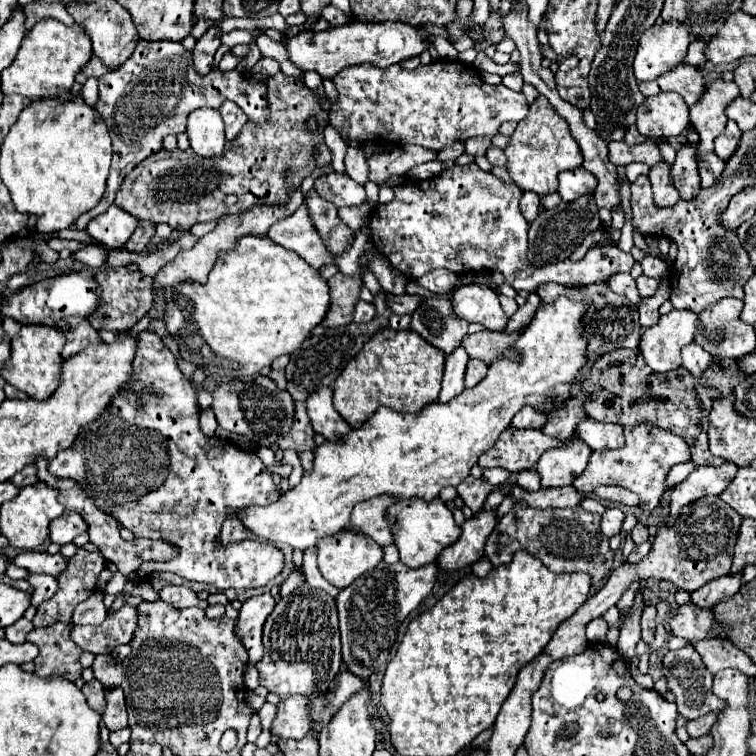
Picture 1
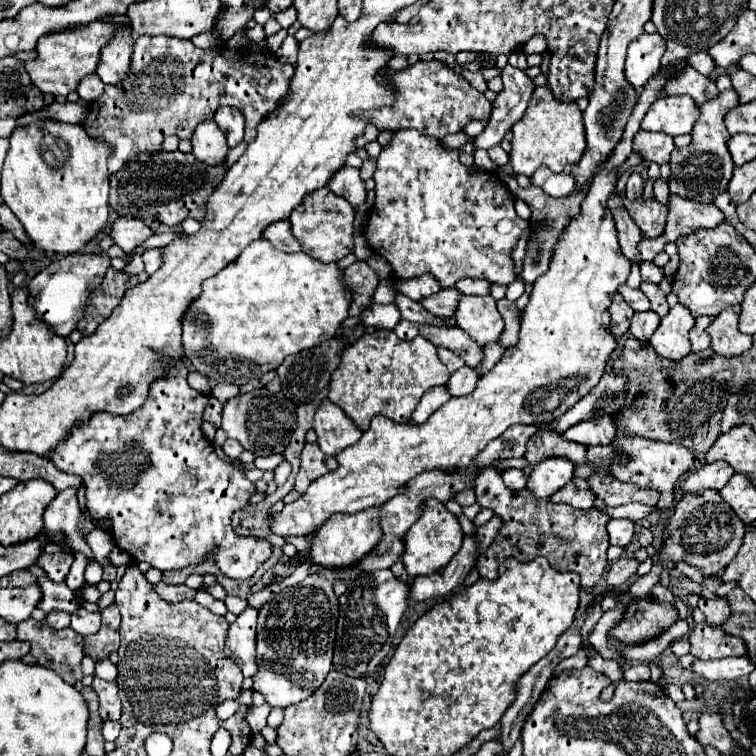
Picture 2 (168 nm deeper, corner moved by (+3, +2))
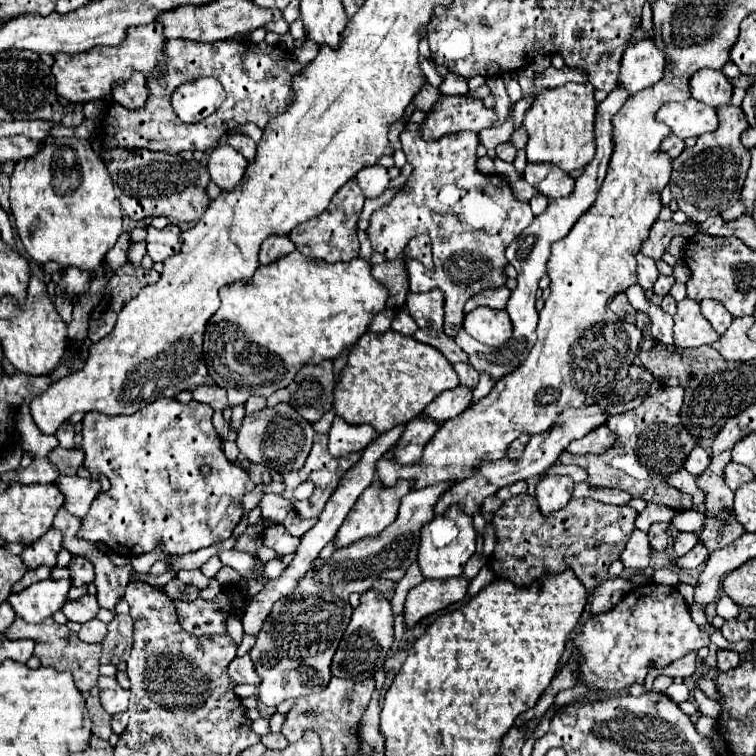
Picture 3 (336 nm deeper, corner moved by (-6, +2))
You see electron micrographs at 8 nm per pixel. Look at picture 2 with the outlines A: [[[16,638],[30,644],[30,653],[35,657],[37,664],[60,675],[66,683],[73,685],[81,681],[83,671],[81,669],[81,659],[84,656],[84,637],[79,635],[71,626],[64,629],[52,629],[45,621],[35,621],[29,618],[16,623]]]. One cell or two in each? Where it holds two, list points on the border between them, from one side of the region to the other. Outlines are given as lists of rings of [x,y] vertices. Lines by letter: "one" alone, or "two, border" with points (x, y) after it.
A: one

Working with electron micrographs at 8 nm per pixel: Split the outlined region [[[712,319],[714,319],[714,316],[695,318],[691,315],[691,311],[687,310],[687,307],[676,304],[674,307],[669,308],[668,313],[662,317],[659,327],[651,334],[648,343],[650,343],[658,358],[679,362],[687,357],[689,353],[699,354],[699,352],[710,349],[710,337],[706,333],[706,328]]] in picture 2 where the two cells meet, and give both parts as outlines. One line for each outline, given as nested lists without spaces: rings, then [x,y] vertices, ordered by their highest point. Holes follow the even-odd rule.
[[[676,304],[669,308],[648,339],[658,358],[679,362],[692,353],[689,331],[694,327],[695,320],[684,305]]]
[[[701,316],[696,318],[694,327],[689,331],[689,339],[691,342],[691,351],[699,354],[706,349],[710,349],[710,337],[706,333],[706,328],[714,316]]]

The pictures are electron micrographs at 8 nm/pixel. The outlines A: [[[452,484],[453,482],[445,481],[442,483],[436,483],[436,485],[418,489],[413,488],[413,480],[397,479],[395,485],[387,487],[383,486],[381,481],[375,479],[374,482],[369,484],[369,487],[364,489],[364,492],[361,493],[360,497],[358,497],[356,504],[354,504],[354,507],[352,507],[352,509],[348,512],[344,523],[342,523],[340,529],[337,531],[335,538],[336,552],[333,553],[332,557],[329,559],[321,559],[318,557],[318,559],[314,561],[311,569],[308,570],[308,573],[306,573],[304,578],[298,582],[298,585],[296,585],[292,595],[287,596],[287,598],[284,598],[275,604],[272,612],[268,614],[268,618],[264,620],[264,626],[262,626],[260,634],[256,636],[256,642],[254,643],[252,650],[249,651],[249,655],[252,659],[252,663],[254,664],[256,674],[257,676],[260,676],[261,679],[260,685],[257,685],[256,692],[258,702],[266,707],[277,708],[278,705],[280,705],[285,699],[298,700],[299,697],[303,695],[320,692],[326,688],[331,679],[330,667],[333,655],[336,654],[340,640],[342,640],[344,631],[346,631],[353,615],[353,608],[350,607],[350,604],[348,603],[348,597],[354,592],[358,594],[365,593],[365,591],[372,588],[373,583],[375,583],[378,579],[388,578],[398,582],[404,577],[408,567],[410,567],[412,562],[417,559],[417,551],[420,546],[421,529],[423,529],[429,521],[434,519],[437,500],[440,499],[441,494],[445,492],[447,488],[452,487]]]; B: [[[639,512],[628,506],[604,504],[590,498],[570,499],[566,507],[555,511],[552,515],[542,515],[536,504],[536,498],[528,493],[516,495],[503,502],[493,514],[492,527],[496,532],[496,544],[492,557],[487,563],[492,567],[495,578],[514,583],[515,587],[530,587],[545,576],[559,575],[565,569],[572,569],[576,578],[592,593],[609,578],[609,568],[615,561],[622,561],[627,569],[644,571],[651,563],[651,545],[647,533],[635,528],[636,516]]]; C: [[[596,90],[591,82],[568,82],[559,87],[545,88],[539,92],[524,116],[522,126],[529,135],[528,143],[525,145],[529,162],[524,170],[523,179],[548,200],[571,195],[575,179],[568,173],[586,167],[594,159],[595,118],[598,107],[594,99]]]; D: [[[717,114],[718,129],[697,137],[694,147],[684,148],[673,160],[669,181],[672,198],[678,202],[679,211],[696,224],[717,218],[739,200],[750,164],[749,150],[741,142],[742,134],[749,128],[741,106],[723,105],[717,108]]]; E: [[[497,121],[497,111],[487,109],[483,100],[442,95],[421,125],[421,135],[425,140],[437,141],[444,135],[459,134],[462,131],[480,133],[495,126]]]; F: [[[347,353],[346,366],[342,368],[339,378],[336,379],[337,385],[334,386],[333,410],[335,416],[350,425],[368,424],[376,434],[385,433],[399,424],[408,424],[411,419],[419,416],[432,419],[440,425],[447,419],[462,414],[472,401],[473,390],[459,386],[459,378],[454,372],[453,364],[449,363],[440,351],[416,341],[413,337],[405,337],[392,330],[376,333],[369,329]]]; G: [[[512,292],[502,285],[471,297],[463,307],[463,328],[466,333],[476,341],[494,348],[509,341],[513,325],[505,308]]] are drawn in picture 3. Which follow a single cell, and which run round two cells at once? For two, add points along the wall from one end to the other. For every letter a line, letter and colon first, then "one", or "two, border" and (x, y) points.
A: two, border (413, 488), (399, 501), (395, 519), (377, 534), (362, 537), (358, 541), (336, 549)
B: two, border (634, 527), (619, 554), (619, 559)
C: two, border (528, 162), (548, 162), (551, 165), (558, 166), (567, 173)
D: one
E: one
F: two, border (458, 386), (440, 392), (423, 409), (421, 415)
G: two, border (504, 310), (481, 305), (465, 314)

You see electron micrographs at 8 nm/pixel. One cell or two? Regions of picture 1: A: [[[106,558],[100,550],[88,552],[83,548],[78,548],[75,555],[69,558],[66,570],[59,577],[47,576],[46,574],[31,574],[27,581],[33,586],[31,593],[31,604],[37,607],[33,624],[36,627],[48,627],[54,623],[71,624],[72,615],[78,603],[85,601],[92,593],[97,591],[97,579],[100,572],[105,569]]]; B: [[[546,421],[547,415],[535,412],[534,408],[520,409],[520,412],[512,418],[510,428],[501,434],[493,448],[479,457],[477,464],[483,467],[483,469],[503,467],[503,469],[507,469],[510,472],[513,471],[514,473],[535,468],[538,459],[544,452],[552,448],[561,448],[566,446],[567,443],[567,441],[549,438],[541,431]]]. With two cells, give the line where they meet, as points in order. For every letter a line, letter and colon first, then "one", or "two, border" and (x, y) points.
A: two, border (57, 578), (58, 588), (54, 595), (37, 607)
B: two, border (510, 427), (516, 430), (519, 428), (540, 430)

